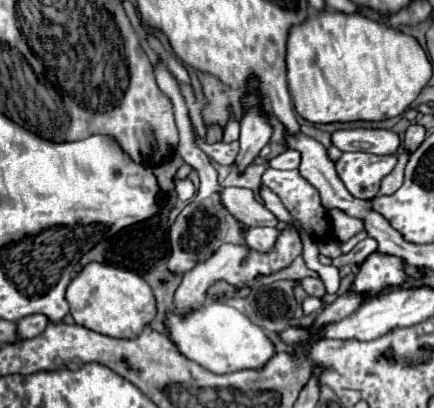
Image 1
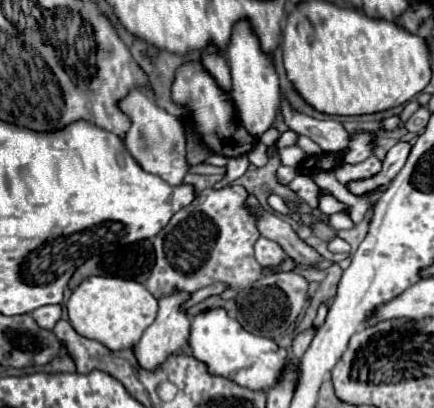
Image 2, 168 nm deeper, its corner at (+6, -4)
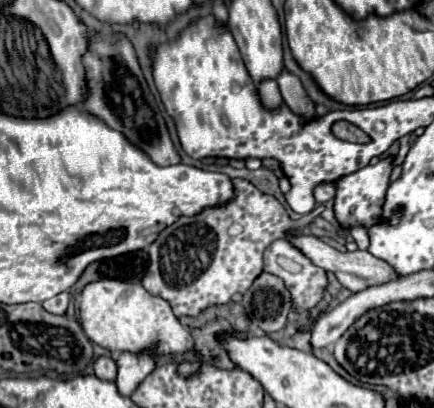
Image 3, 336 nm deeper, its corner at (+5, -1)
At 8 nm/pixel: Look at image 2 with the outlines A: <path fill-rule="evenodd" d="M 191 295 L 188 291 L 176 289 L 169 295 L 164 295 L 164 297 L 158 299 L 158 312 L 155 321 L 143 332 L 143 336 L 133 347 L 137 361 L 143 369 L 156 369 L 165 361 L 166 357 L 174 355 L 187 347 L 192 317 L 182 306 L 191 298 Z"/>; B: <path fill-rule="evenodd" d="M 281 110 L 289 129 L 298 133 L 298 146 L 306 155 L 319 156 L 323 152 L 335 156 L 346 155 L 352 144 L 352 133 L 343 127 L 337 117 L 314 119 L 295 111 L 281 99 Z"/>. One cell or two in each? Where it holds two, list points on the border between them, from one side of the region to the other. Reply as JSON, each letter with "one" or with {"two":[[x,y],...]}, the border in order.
{"A":"one","B":{"two":[[300,135],[308,136],[324,151]]}}

